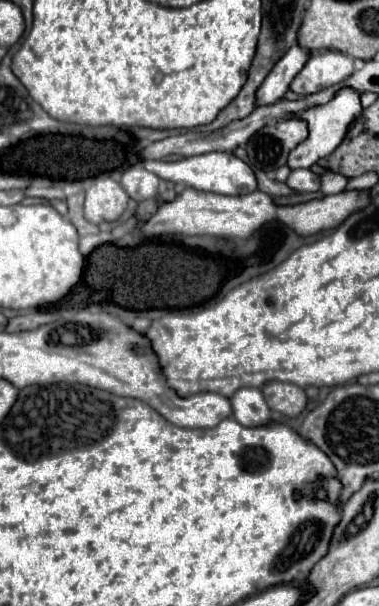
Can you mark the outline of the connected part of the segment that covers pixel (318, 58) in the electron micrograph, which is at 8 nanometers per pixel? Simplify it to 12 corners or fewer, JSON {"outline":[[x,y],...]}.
{"outline":[[339,51],[309,57],[293,79],[301,95],[345,81],[353,59]]}

